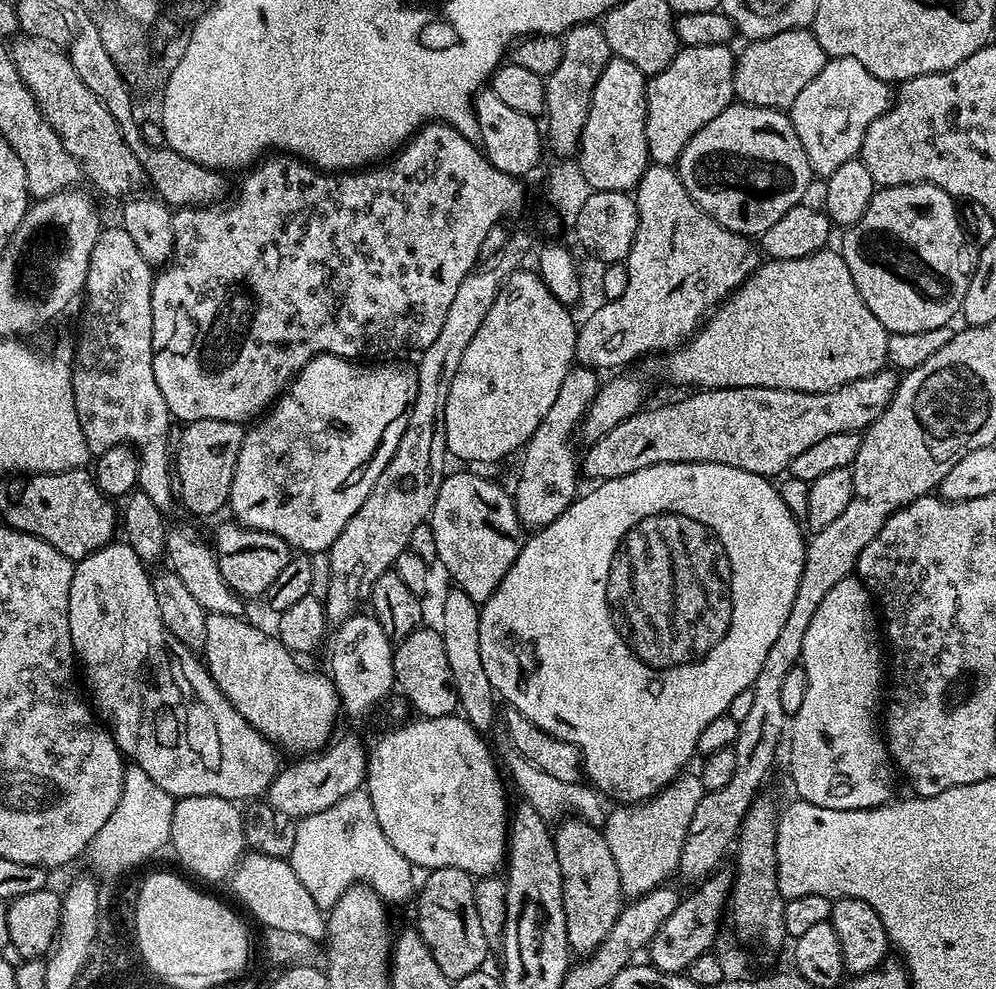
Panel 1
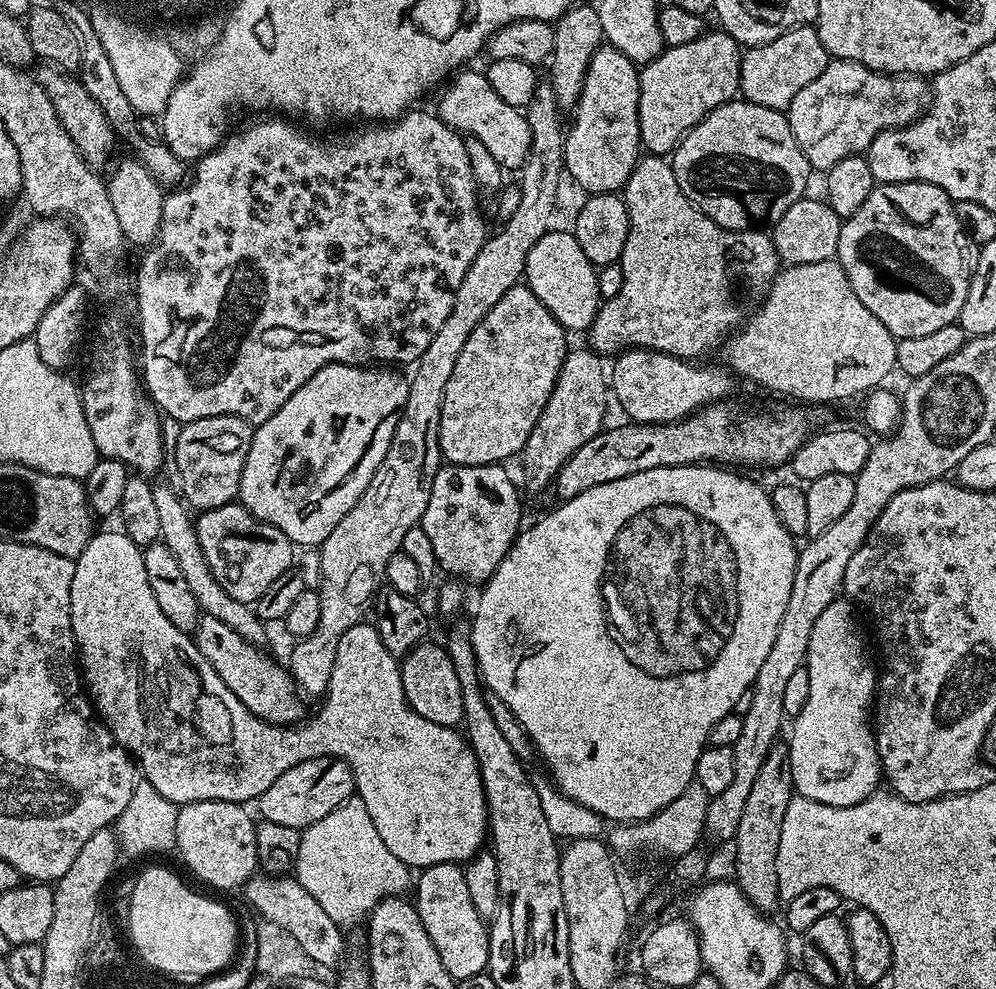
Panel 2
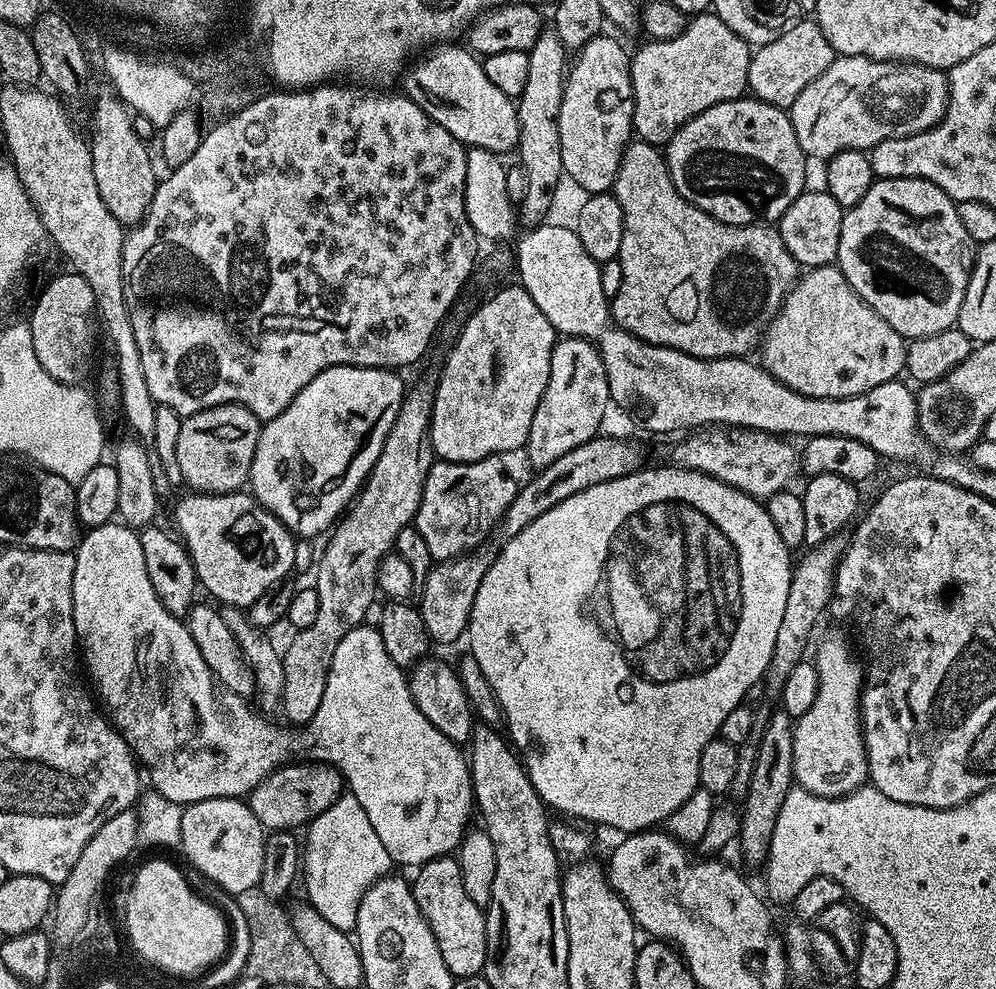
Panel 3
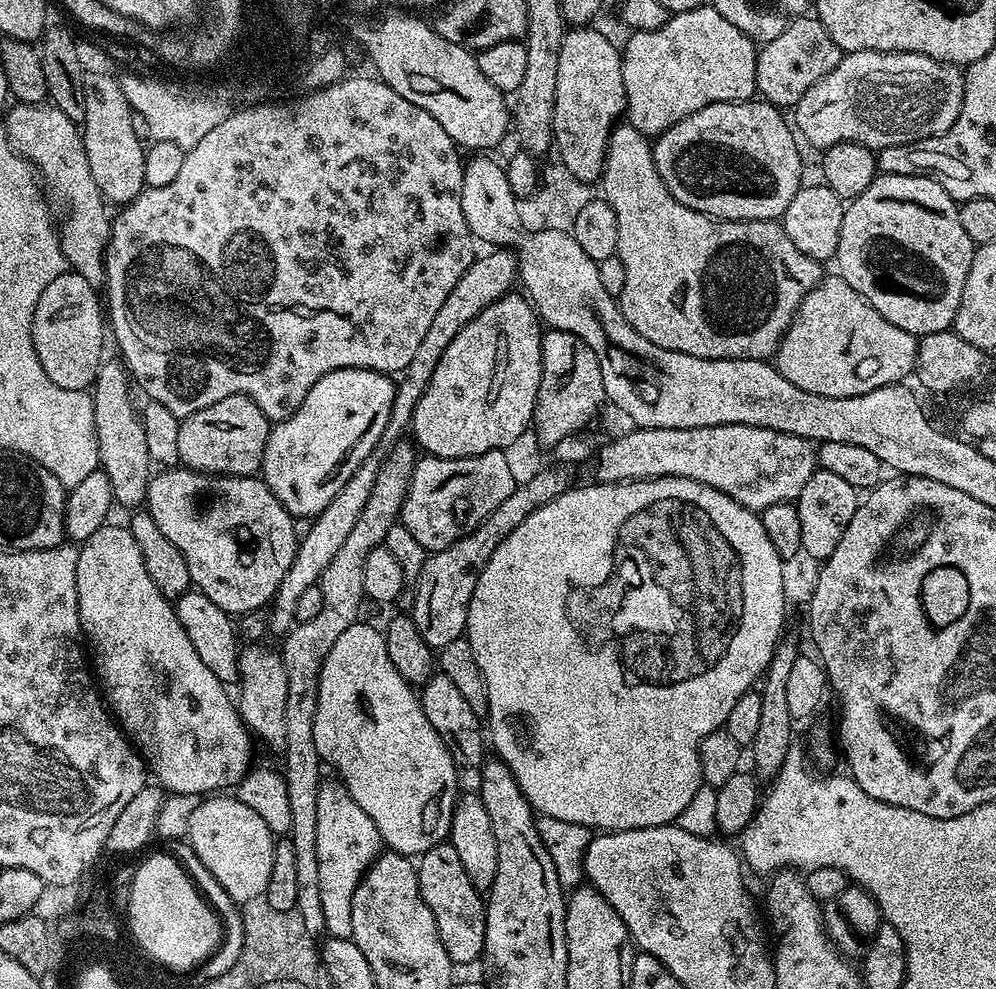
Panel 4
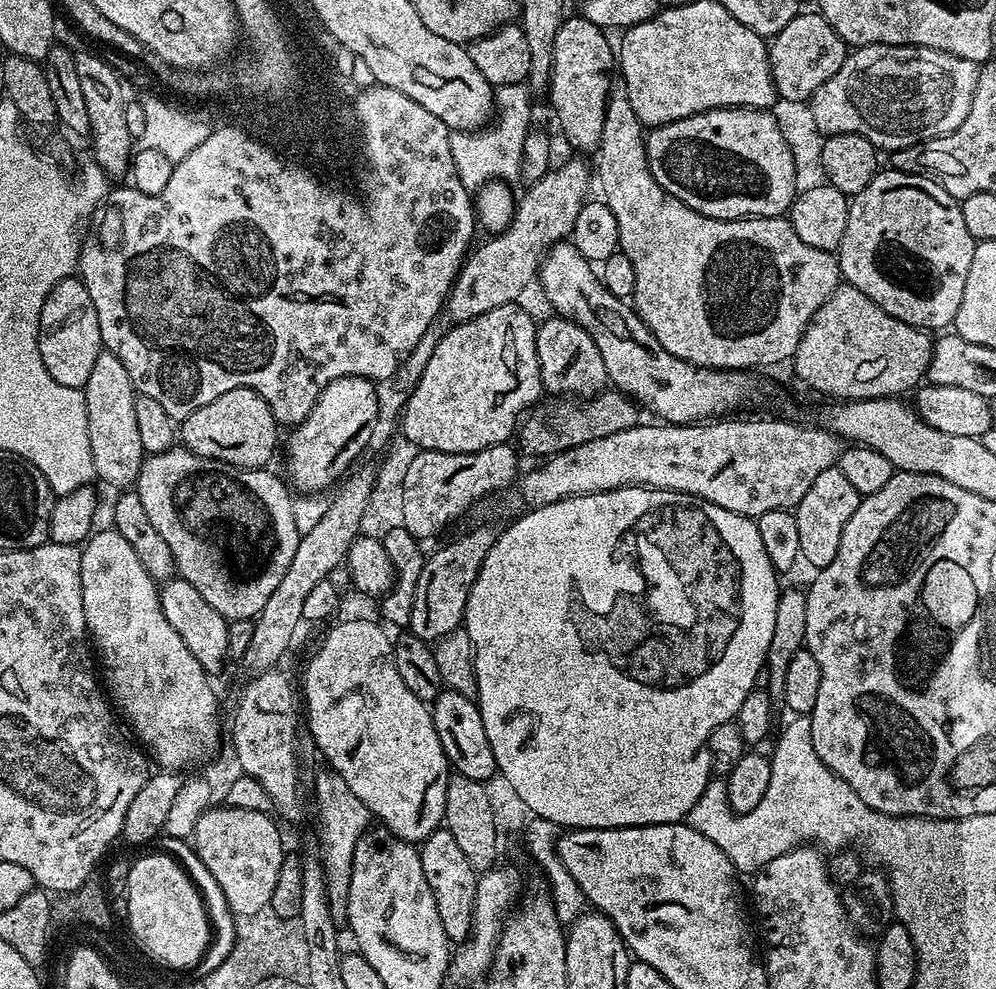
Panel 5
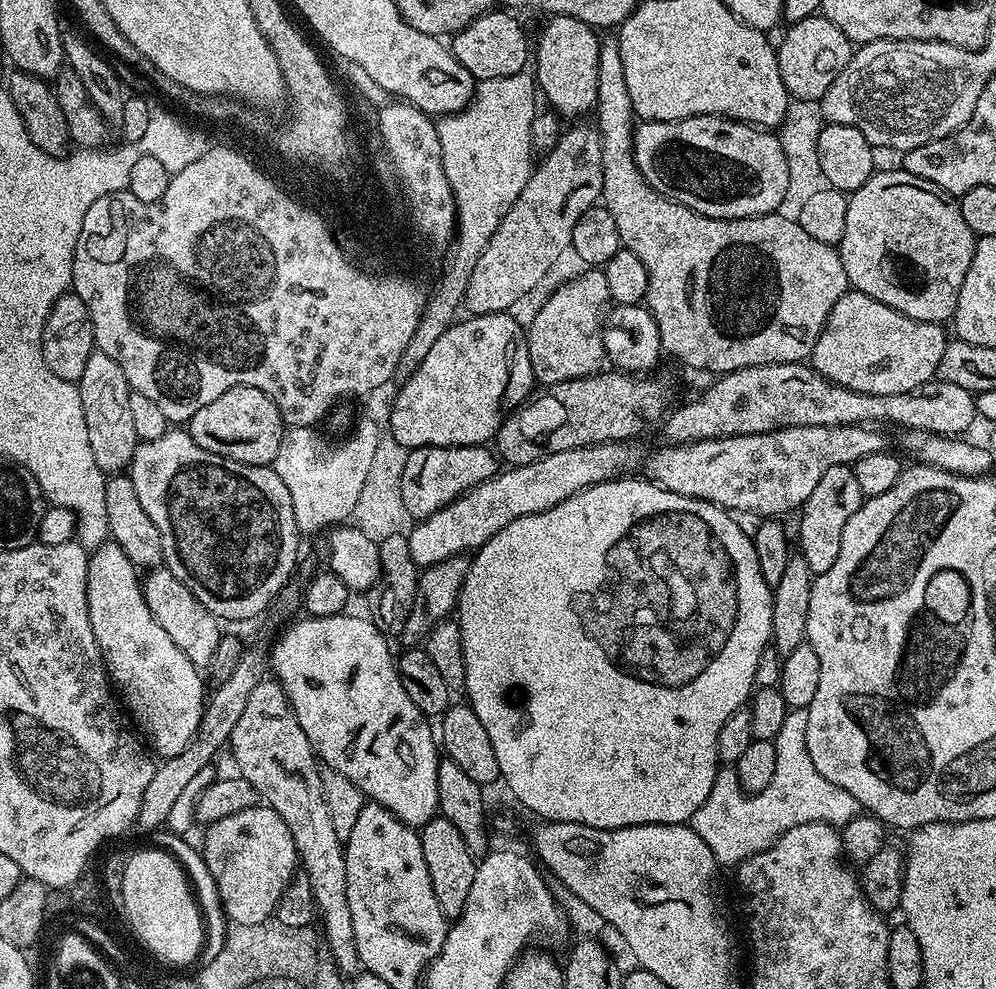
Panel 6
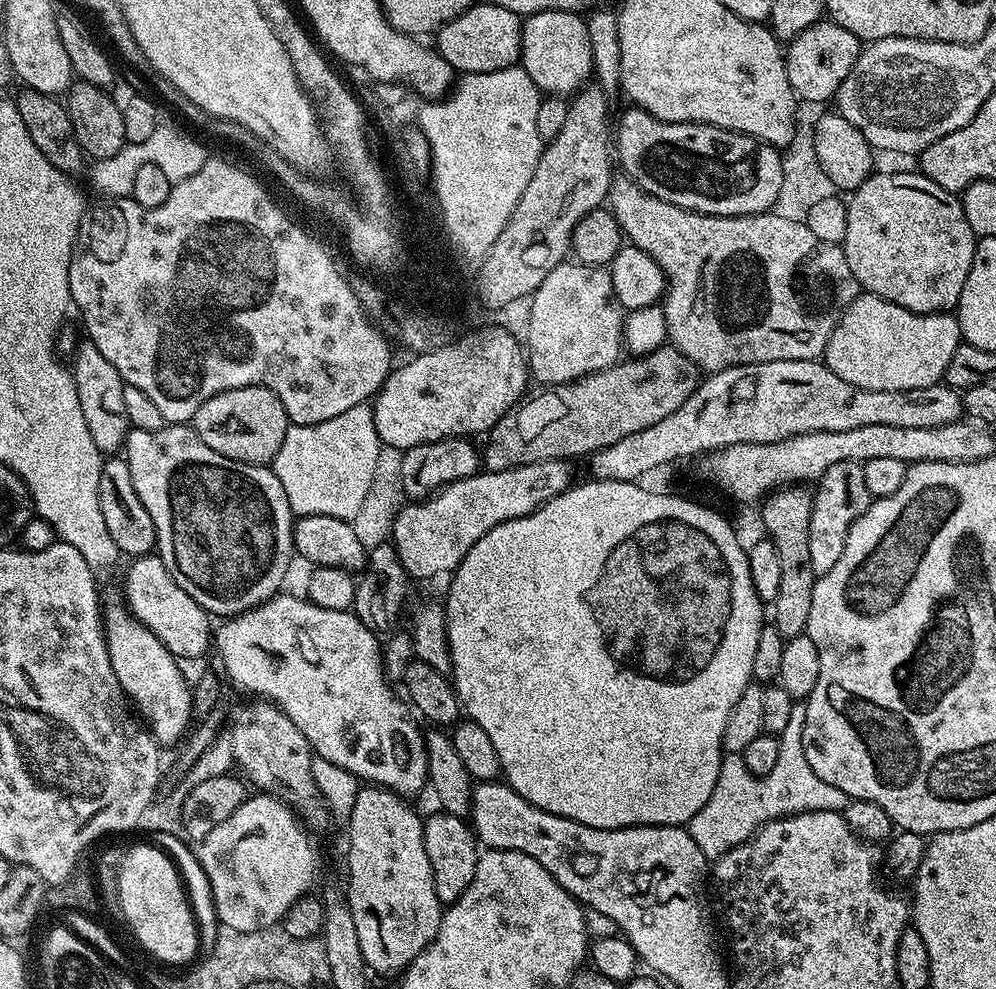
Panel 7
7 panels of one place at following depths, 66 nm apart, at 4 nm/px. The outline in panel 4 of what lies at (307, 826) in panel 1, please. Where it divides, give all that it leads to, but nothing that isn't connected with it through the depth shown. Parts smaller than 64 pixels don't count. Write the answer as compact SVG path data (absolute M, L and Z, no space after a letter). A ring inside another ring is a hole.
M325 779L318 790L318 891L322 897L324 931L329 937L335 932L345 932L351 937L351 900L355 888L365 872L382 852L382 841L378 826L354 802L350 790L339 779Z

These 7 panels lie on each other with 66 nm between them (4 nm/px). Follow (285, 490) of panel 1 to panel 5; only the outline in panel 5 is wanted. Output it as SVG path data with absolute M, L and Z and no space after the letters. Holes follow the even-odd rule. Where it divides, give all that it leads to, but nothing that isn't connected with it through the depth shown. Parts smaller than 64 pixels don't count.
M361 376L332 380L322 390L318 402L314 402L307 418L289 431L292 433L288 436L287 479L297 493L323 493L323 488L330 487L341 475L340 480L361 459L359 456L365 454L373 441L372 431L378 418L376 390L373 381Z

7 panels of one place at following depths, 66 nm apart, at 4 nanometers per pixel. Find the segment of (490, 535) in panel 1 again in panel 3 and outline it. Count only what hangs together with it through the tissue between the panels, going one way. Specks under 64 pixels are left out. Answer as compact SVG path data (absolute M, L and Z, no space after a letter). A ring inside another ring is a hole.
M487 456L485 460L465 464L442 459L433 463L430 474L426 474L422 502L414 521L418 534L426 538L433 561L454 559L472 551L506 514L506 506L516 497L518 480L504 469L504 462L499 456Z

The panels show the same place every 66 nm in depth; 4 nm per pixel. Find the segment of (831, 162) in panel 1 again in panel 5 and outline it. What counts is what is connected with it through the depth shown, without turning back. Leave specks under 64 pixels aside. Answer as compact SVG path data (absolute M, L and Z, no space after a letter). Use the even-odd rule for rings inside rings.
M871 44L849 51L834 78L826 78L812 95L810 105L814 123L825 137L834 134L858 134L878 150L909 148L922 140L933 140L962 126L974 98L980 68L966 58L913 44Z

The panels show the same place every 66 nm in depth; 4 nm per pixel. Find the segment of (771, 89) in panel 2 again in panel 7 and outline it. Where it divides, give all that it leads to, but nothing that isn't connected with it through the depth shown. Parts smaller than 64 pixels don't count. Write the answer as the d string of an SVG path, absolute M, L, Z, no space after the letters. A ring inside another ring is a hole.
M821 19L819 24L802 30L802 34L795 36L787 45L784 58L786 78L790 78L790 86L801 101L824 104L835 97L842 82L856 65L861 51L862 41L850 34L850 30L832 23L831 19Z

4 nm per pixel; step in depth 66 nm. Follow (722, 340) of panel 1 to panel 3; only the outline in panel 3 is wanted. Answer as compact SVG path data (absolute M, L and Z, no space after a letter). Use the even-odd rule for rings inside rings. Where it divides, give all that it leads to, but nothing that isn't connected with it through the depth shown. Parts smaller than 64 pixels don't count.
M835 264L809 268L797 279L780 311L768 325L759 349L759 363L778 382L814 398L846 398L862 394L882 382L897 379L904 372L908 344L904 337L863 300L846 282L842 270Z

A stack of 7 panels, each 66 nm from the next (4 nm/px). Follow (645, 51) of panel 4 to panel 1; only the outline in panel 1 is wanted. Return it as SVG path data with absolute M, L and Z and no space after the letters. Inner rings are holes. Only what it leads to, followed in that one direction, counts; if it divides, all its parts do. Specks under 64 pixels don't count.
M728 44L681 47L674 62L648 80L646 146L651 163L675 165L686 150L686 142L733 103L736 56L730 49Z

